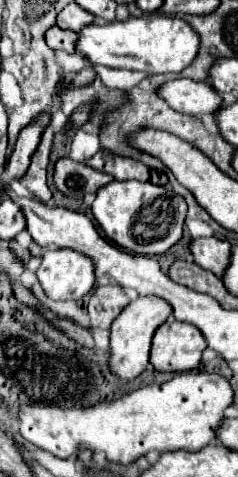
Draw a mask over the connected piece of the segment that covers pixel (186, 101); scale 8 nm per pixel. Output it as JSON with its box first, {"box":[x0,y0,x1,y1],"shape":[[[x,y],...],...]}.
{"box":[156,78,222,116],"shape":[[[190,78],[170,80],[170,82],[162,84],[156,94],[170,108],[174,108],[182,114],[190,114],[190,116],[212,114],[222,104],[222,98],[208,82],[196,82]]]}

